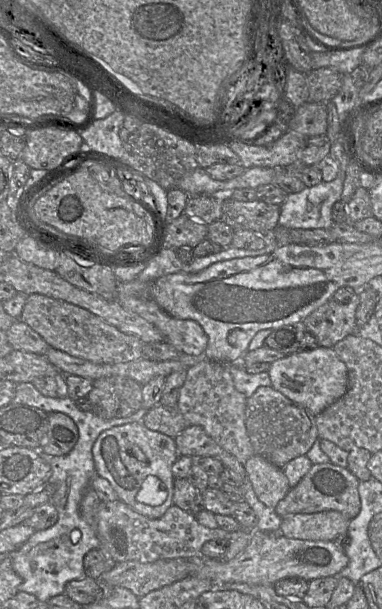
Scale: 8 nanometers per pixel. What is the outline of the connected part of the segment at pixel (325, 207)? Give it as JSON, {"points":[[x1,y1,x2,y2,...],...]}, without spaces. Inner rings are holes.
{"points":[[344,178,305,187,299,193,287,194,280,206,279,226,294,229,330,229,333,205,341,200]]}

